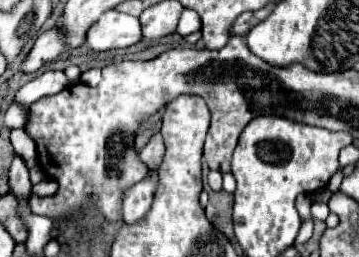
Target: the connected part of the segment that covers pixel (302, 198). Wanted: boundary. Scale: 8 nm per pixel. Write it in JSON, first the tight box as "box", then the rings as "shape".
{"box":[297,194,311,220],"shape":[[[299,194],[297,196],[297,210],[301,214],[301,220],[309,220],[311,218],[309,208],[311,208],[311,196],[309,194]]]}

